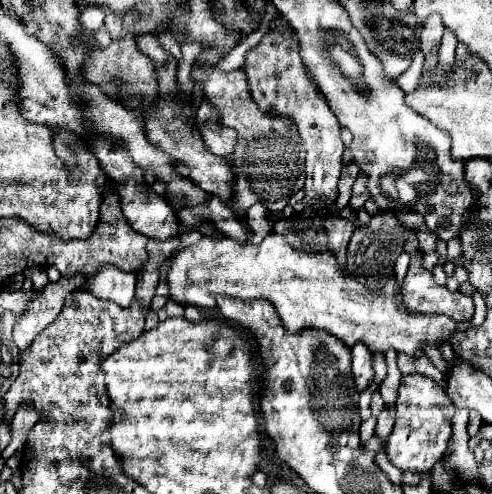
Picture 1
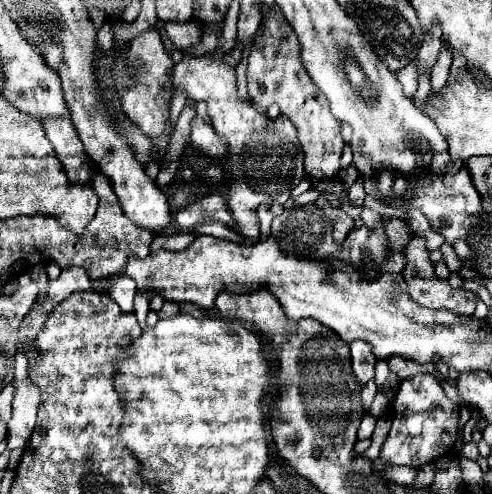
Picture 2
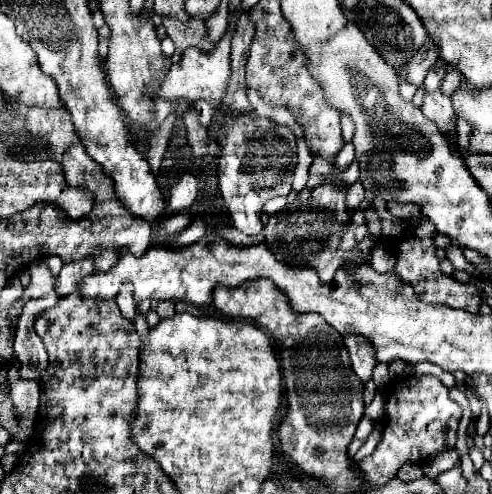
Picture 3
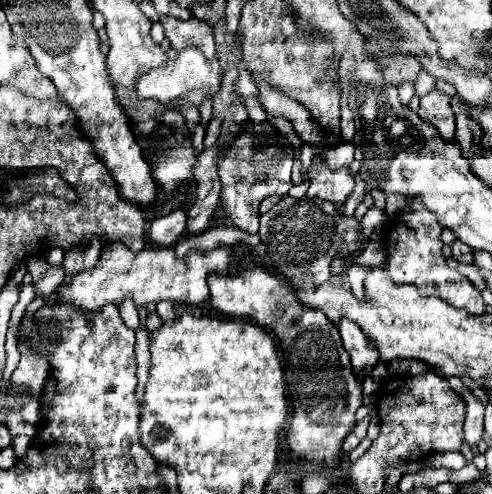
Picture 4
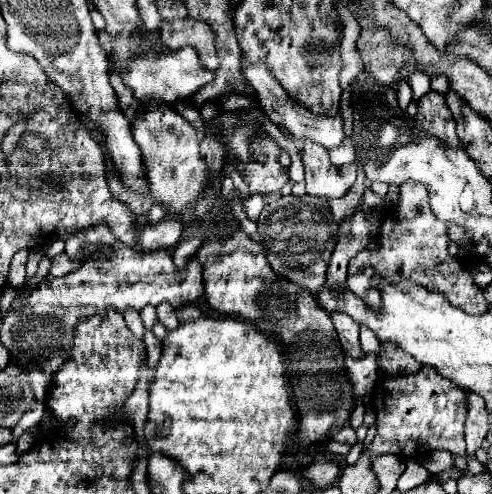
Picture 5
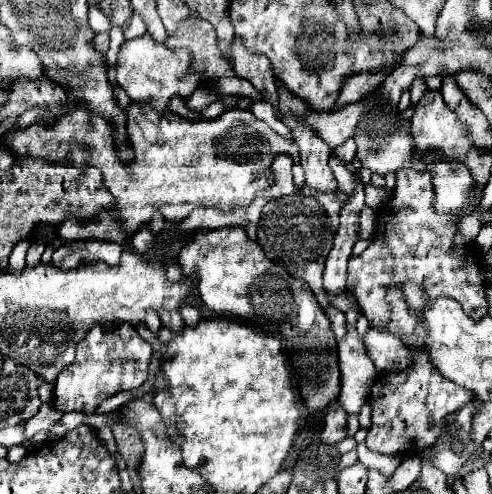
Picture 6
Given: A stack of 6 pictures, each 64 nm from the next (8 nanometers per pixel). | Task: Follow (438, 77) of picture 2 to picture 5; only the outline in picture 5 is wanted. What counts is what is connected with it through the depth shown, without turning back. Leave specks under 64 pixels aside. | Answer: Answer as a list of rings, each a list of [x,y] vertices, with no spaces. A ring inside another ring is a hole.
[[[414,72],[408,84],[414,92],[414,102],[418,102],[426,92],[430,92],[430,76],[424,72]]]

